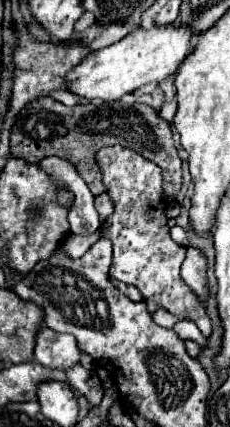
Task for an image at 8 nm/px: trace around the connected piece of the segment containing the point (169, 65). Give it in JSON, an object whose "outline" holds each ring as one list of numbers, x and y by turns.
{"outline":[[169,25,151,27,149,31,135,29,121,41,99,51,91,51,91,55,87,55,77,67,71,69,71,75,65,77,65,87,87,101,117,101,125,93,133,93,147,83,159,83,167,75,175,73,179,63,191,51,191,37,185,27]]}

